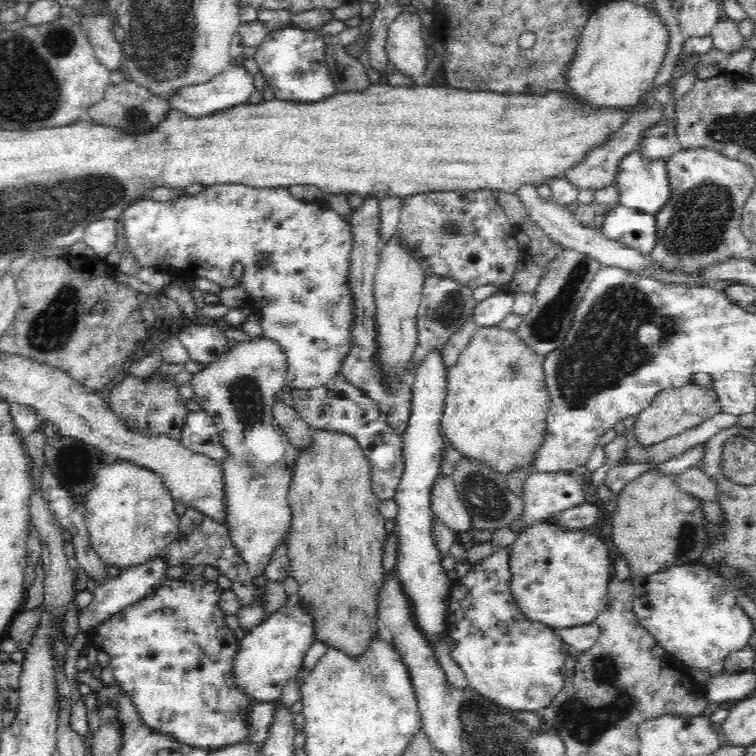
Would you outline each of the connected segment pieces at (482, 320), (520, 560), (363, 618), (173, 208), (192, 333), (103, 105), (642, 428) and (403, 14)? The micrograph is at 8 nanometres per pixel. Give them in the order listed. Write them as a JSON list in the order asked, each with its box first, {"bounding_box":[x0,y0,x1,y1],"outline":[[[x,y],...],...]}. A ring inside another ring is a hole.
[{"bounding_box":[471,291,513,328],"outline":[[[497,291],[474,307],[471,320],[476,327],[490,328],[500,324],[512,312],[513,293]]]},{"bounding_box":[506,520,612,629],"outline":[[[560,520],[528,524],[515,532],[514,542],[506,547],[510,592],[520,612],[531,621],[541,622],[554,629],[572,628],[592,623],[598,613],[607,605],[608,584],[612,576],[612,559],[608,544],[598,531],[591,528],[570,528]]]},{"bounding_box":[287,428,387,655],"outline":[[[310,428],[310,440],[307,445],[297,448],[292,463],[292,478],[288,482],[287,503],[290,511],[289,527],[287,528],[287,557],[290,558],[290,576],[294,577],[299,584],[298,596],[312,607],[314,616],[316,617],[316,638],[323,640],[327,646],[338,647],[344,651],[357,655],[363,651],[366,646],[367,638],[373,635],[373,632],[381,629],[381,625],[377,620],[377,598],[384,584],[383,566],[382,566],[382,546],[387,538],[387,532],[384,529],[386,522],[382,518],[379,511],[381,500],[371,488],[371,470],[364,449],[356,440],[356,437],[348,431],[340,431],[331,428]]]},{"bounding_box":[120,184,358,391],"outline":[[[219,184],[203,187],[202,192],[196,194],[196,196],[189,196],[184,193],[174,194],[168,200],[154,200],[154,198],[142,197],[131,206],[128,206],[120,217],[124,223],[125,236],[128,238],[130,248],[141,268],[157,267],[162,273],[171,278],[172,283],[180,283],[181,281],[191,283],[196,279],[206,278],[212,284],[216,284],[220,290],[239,288],[246,294],[242,307],[249,313],[258,316],[258,324],[260,324],[260,330],[262,330],[260,338],[272,341],[283,354],[285,362],[283,384],[286,385],[286,388],[290,388],[291,391],[314,390],[324,386],[331,378],[339,376],[344,360],[347,360],[354,349],[353,331],[356,318],[358,318],[358,315],[356,315],[358,314],[358,305],[356,305],[355,292],[352,290],[350,281],[351,257],[355,235],[349,220],[336,212],[334,208],[326,206],[326,204],[302,202],[302,200],[292,197],[287,188],[248,188],[242,184]],[[259,252],[270,253],[273,259],[270,269],[265,272],[258,272],[258,270],[254,269],[254,258]],[[235,264],[240,264],[240,268],[242,268],[240,276],[232,274],[232,268],[234,268]]]},{"bounding_box":[173,325,231,364],"outline":[[[194,325],[184,330],[177,330],[177,328],[173,328],[173,330],[176,331],[178,341],[180,341],[188,355],[188,361],[195,362],[196,364],[210,364],[214,359],[217,359],[220,355],[224,354],[231,345],[228,344],[228,340],[224,339],[223,332],[220,332],[216,327]]]},{"bounding_box":[86,79,170,131],"outline":[[[127,79],[115,85],[111,84],[105,90],[104,98],[88,110],[86,117],[94,119],[98,124],[116,125],[116,127],[140,131],[158,123],[168,110],[170,110],[170,102],[152,96],[141,86]]]},{"bounding_box":[628,383,719,448],"outline":[[[690,383],[682,388],[666,389],[660,391],[646,408],[635,414],[634,424],[629,429],[631,431],[628,435],[633,444],[641,448],[648,448],[691,426],[698,425],[707,416],[717,413],[719,411],[717,406],[714,390],[707,390]],[[710,391],[712,394],[709,393]]]},{"bounding_box":[385,7,428,83],"outline":[[[402,7],[388,25],[385,49],[396,70],[412,77],[417,83],[428,64],[424,44],[420,15]]]}]

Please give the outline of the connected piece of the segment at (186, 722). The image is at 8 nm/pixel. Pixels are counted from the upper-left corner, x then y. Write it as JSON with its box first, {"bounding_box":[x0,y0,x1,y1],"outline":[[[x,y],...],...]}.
{"bounding_box":[84,577,257,752],"outline":[[[204,577],[198,580],[179,580],[164,579],[161,580],[151,591],[136,602],[127,604],[118,612],[112,613],[104,620],[101,620],[93,629],[84,632],[97,652],[106,654],[109,660],[109,667],[112,670],[116,685],[120,690],[126,693],[135,705],[140,723],[157,735],[164,736],[176,742],[181,747],[190,749],[206,750],[208,752],[220,751],[224,748],[235,748],[241,745],[251,743],[251,717],[257,703],[249,696],[244,688],[239,684],[238,677],[235,674],[235,656],[238,652],[240,641],[234,635],[230,626],[226,623],[226,613],[220,607],[220,595],[224,590],[214,580],[204,580]]]}

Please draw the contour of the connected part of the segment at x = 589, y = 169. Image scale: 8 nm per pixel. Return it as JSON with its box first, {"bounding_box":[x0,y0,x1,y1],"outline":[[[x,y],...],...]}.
{"bounding_box":[562,103,662,188],"outline":[[[654,103],[650,110],[643,111],[638,108],[637,112],[627,118],[626,121],[615,130],[612,131],[601,143],[593,146],[589,151],[586,151],[574,164],[565,168],[562,172],[563,176],[576,187],[596,187],[600,188],[605,184],[610,184],[615,180],[620,166],[620,160],[624,158],[630,151],[638,148],[640,142],[644,140],[644,132],[654,128],[660,123],[662,117],[662,109],[658,103]]]}

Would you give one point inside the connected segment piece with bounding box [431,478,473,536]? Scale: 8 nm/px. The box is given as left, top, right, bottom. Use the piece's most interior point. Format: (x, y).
(446, 504)

